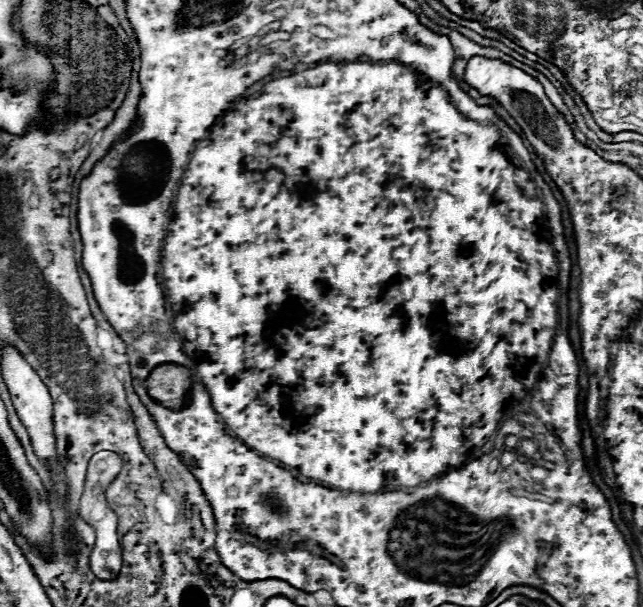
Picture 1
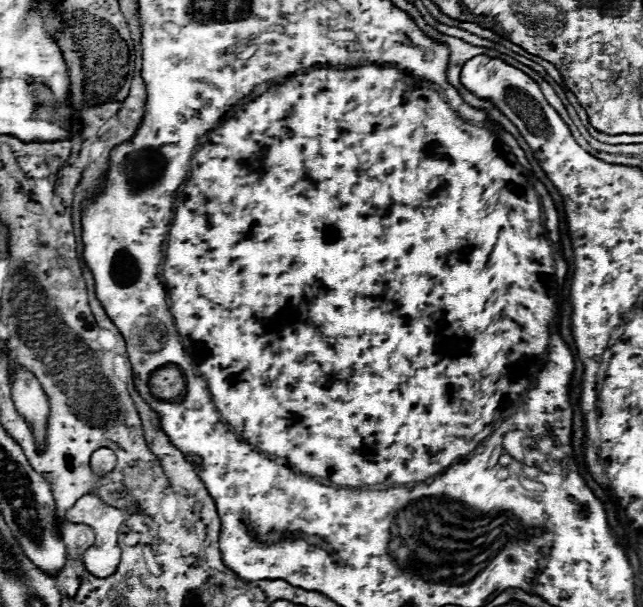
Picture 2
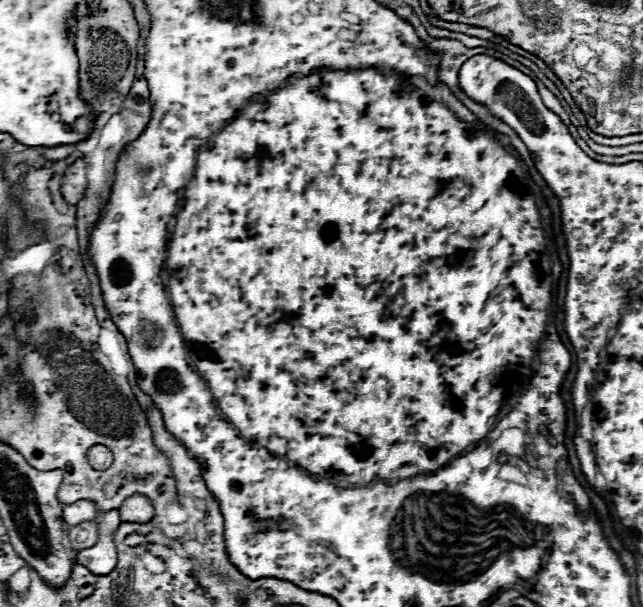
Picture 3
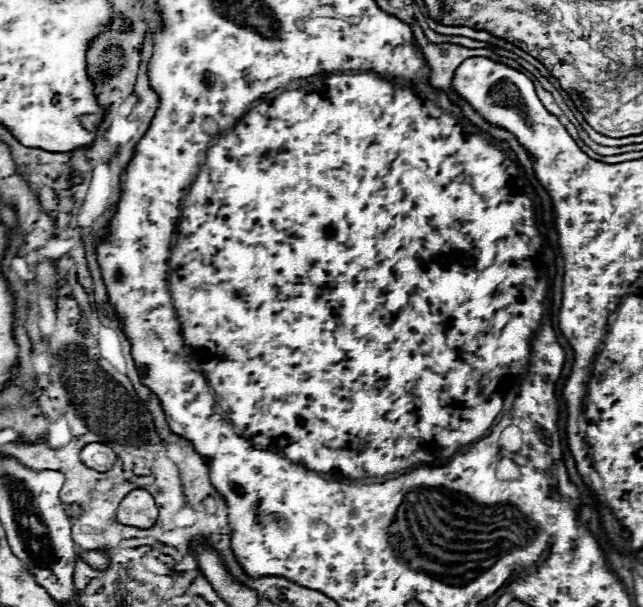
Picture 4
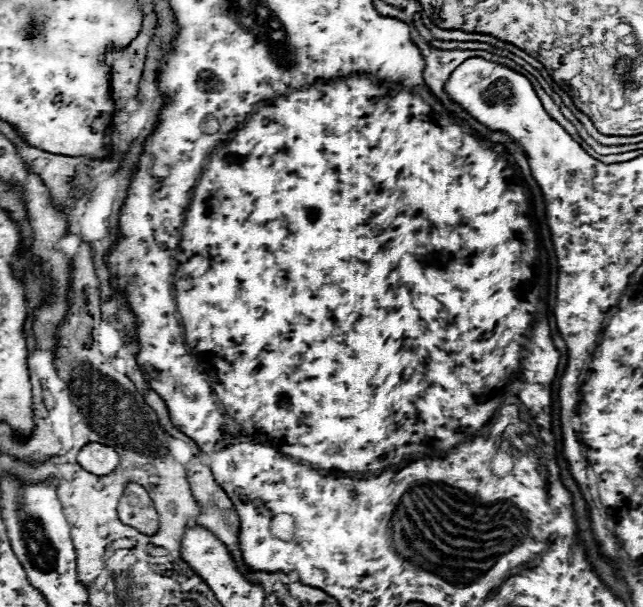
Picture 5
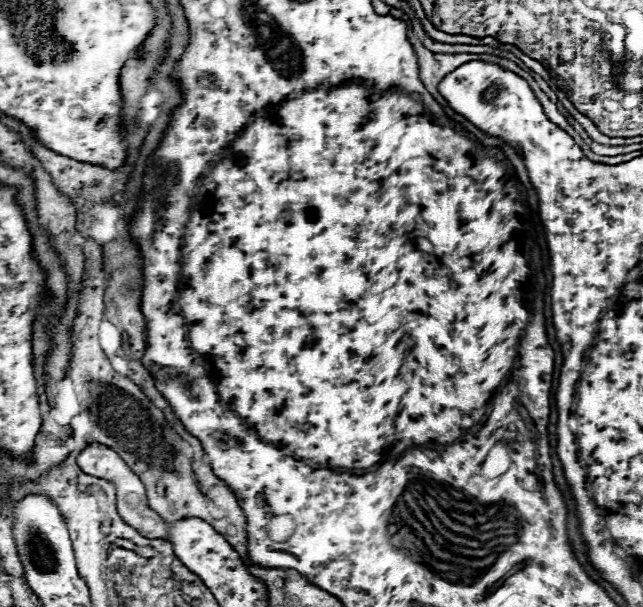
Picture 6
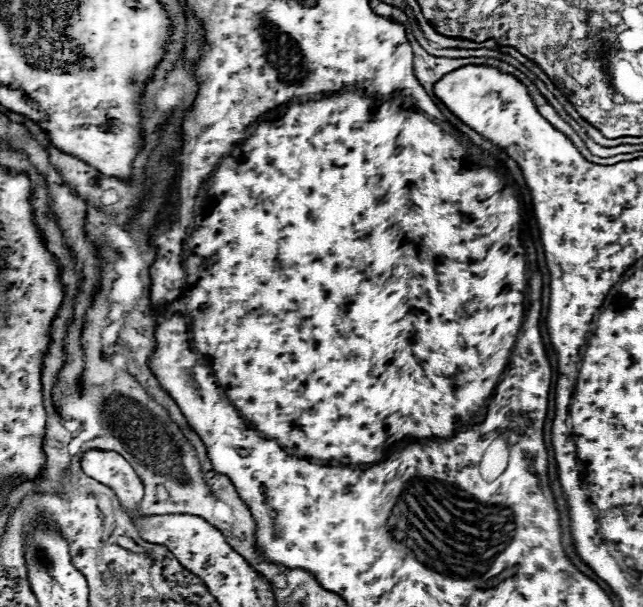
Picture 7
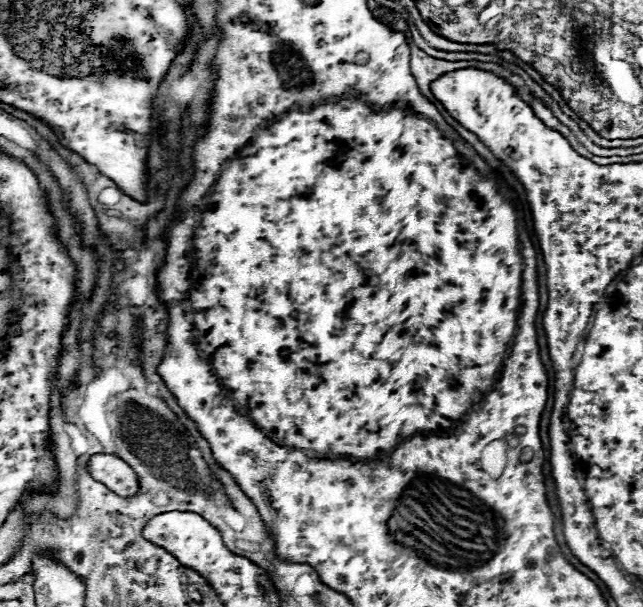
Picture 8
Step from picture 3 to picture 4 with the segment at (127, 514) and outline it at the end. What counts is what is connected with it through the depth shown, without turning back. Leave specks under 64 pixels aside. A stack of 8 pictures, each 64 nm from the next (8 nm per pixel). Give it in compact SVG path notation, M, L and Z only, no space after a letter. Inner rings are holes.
M132 490L122 502L116 512L116 520L126 526L136 526L136 528L150 528L156 522L156 508L154 500L146 490Z

